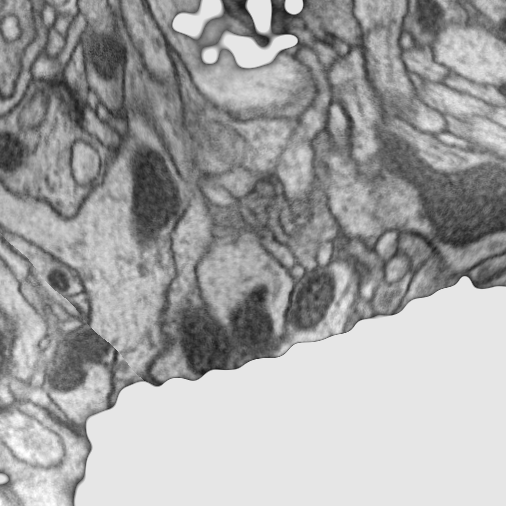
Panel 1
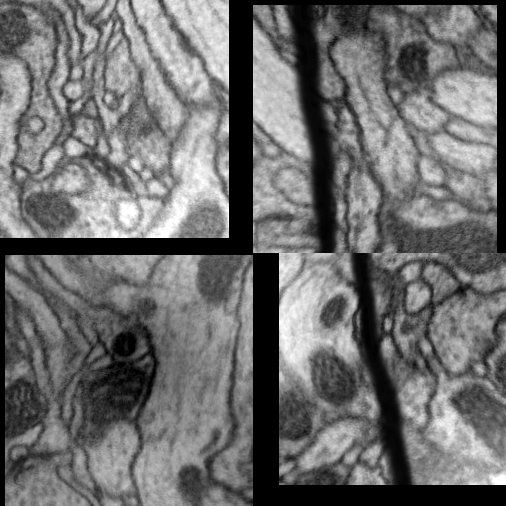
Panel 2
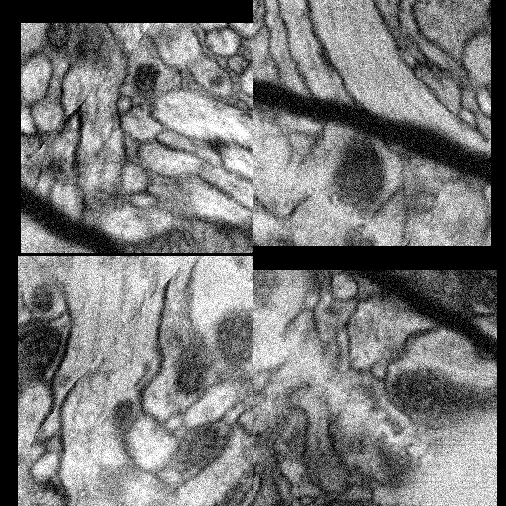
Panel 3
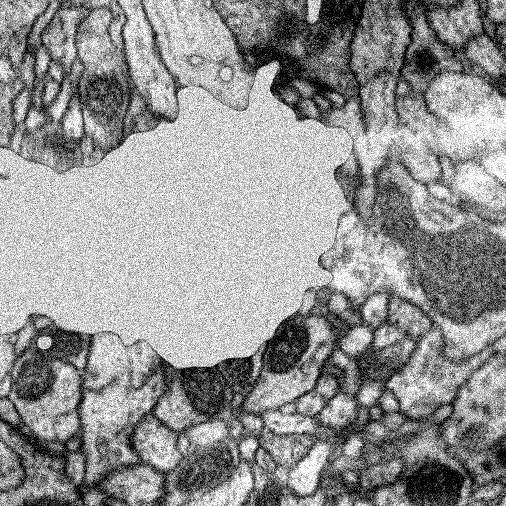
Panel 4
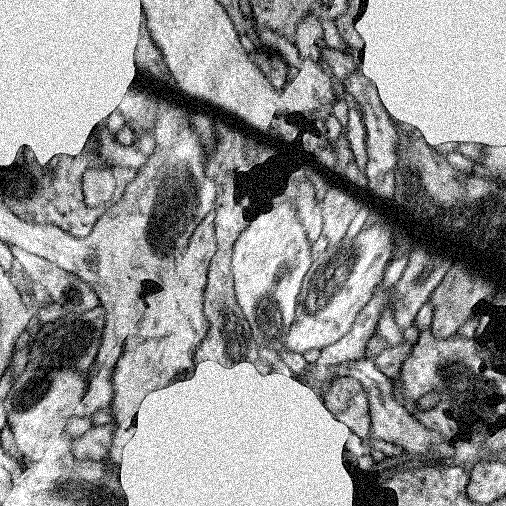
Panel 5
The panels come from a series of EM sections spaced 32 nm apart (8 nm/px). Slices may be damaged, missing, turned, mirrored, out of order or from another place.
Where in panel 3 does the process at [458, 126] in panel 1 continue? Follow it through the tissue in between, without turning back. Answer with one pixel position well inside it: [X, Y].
[165, 188]

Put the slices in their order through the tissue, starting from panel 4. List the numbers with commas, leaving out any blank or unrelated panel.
4, 1, 5, 3, 2

